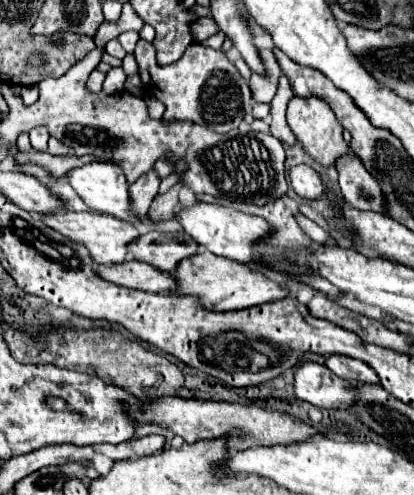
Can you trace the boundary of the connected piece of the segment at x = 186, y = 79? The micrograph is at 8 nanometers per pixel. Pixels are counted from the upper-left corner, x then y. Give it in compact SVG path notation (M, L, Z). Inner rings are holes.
M140 39L136 45L136 61L144 91L166 105L164 121L192 121L218 133L236 129L244 115L252 111L252 95L248 83L222 51L192 43L180 61L172 65L158 65L152 43Z

